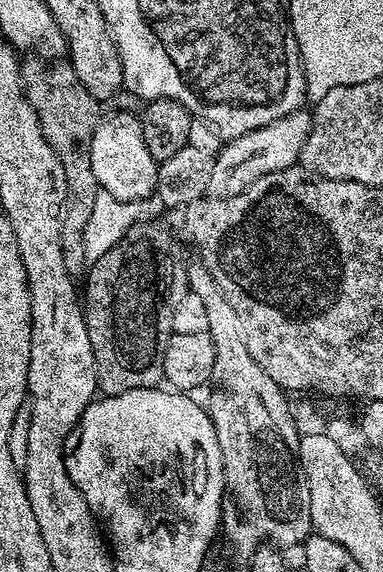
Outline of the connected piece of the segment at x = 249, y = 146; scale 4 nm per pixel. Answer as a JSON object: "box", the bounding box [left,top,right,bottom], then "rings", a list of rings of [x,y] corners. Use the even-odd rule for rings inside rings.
{"box":[207,110,311,200],"rings":[[[300,110],[285,114],[285,118],[277,118],[277,122],[269,122],[269,126],[261,126],[261,130],[249,130],[249,134],[241,134],[241,138],[226,141],[214,155],[213,175],[209,178],[207,196],[212,200],[233,198],[241,194],[241,190],[253,186],[257,178],[265,178],[265,174],[273,174],[300,163],[299,155],[310,129],[311,112]]]}

